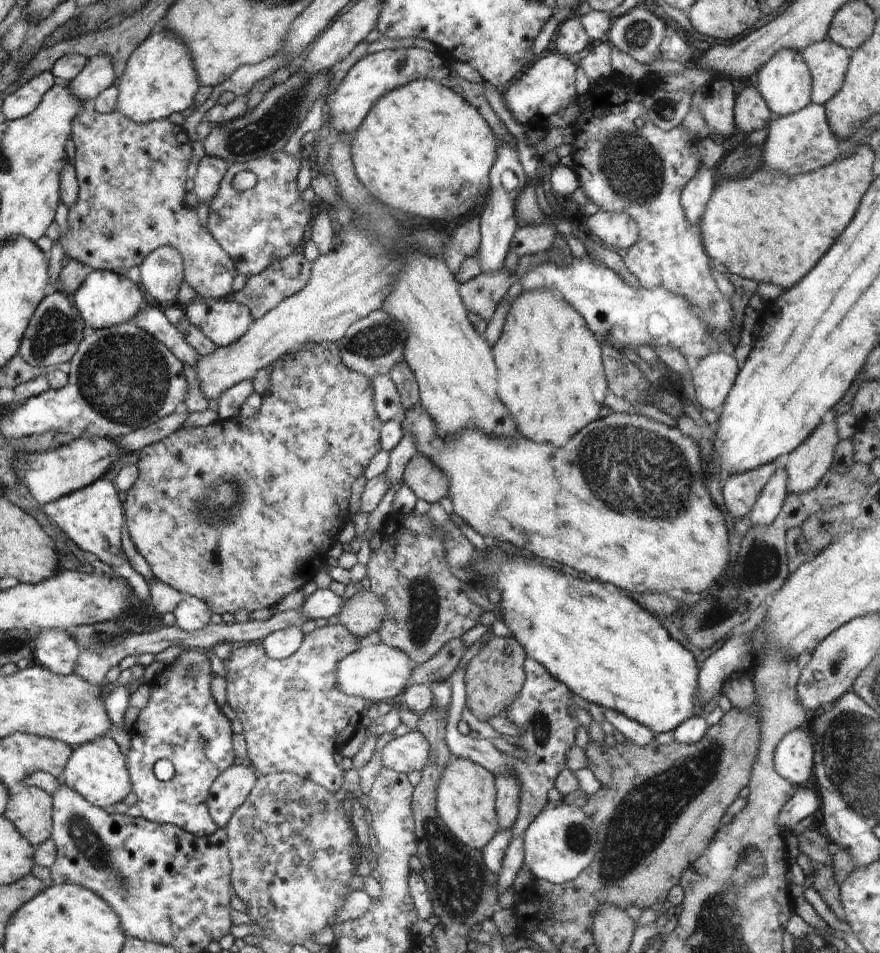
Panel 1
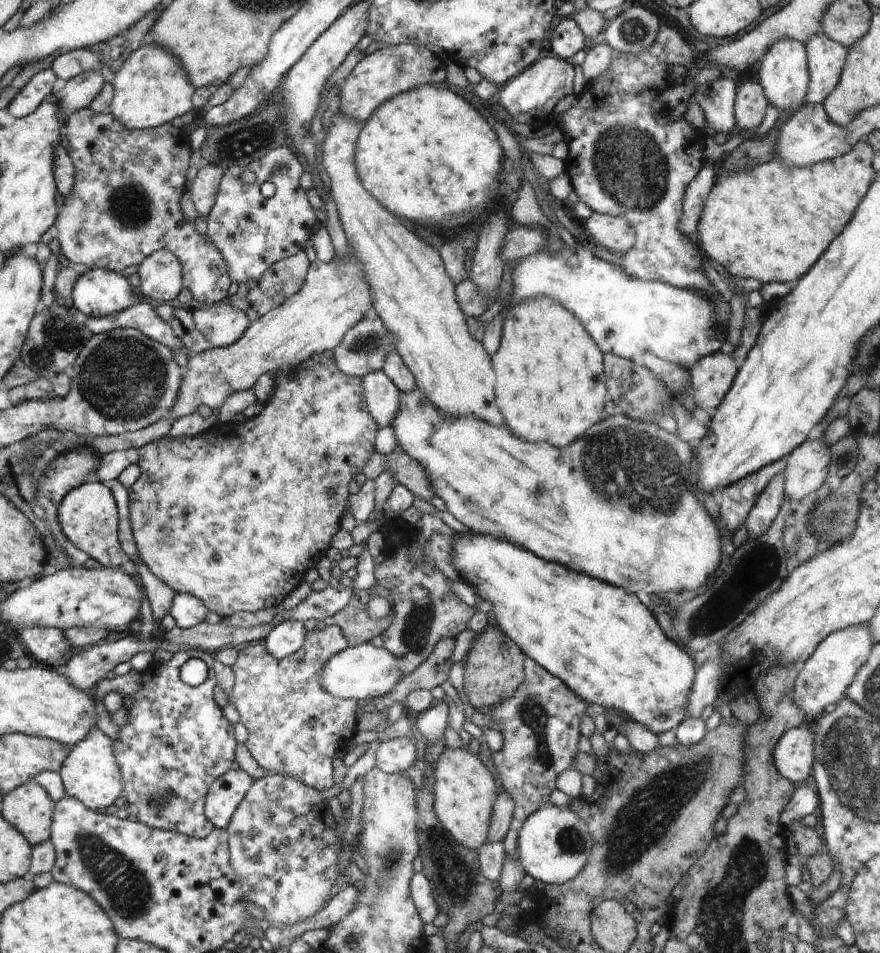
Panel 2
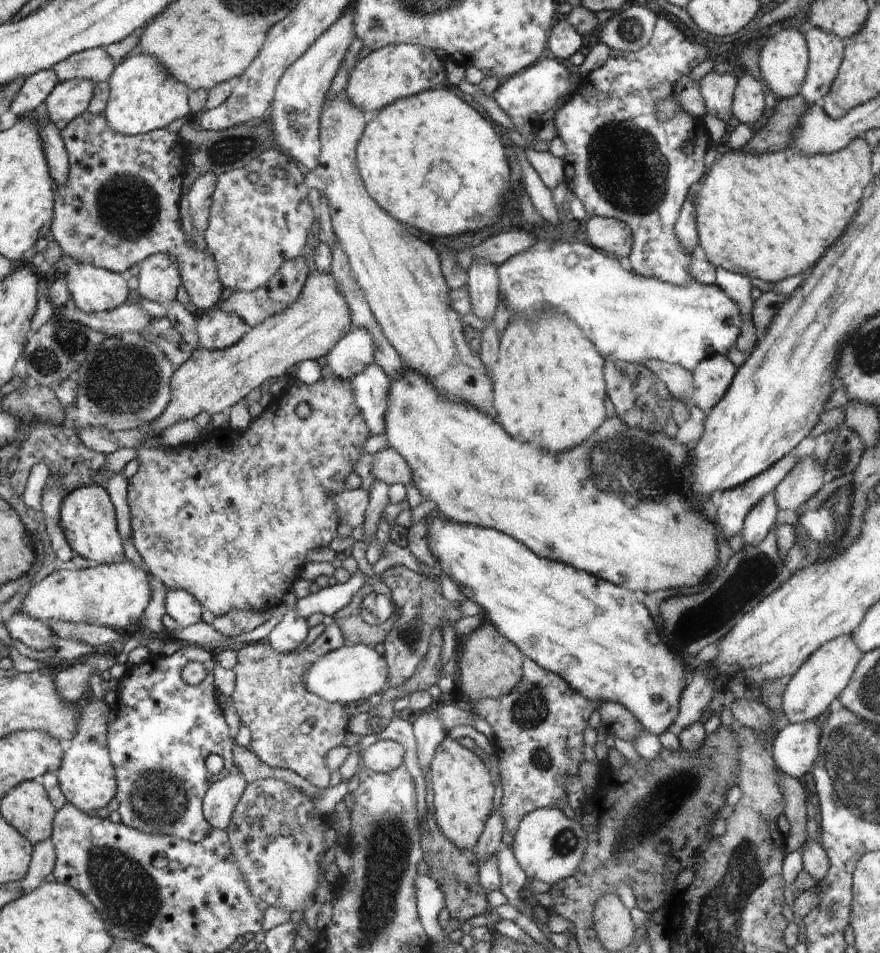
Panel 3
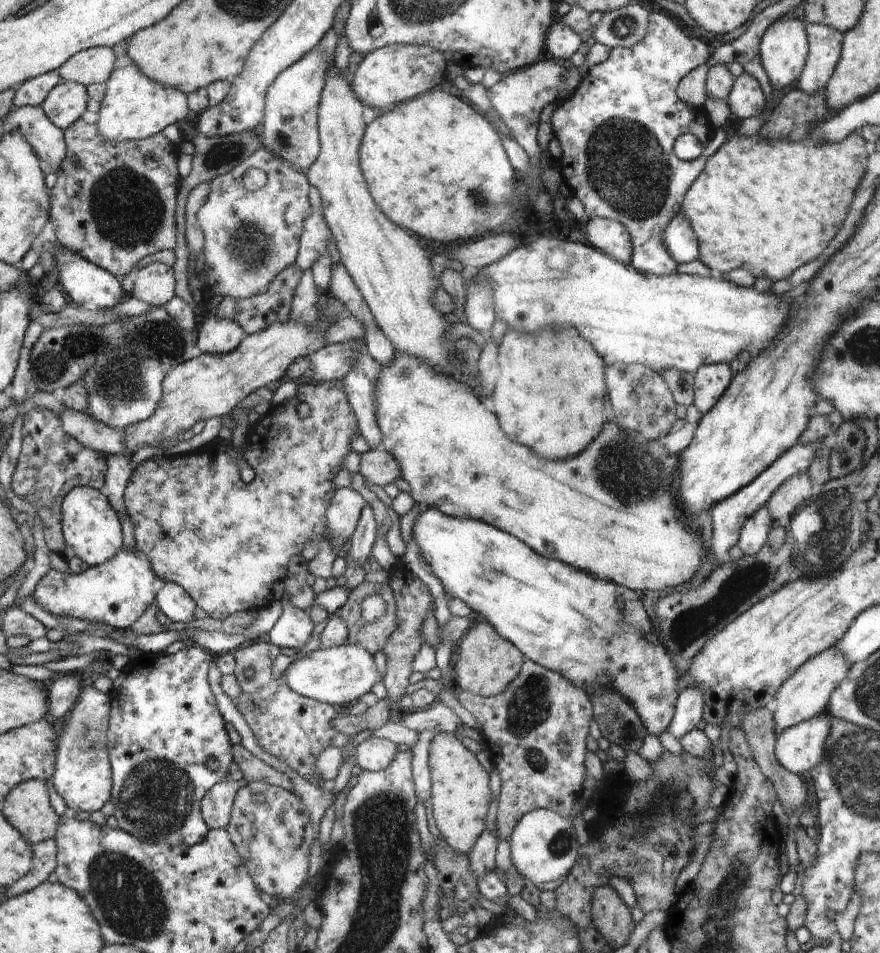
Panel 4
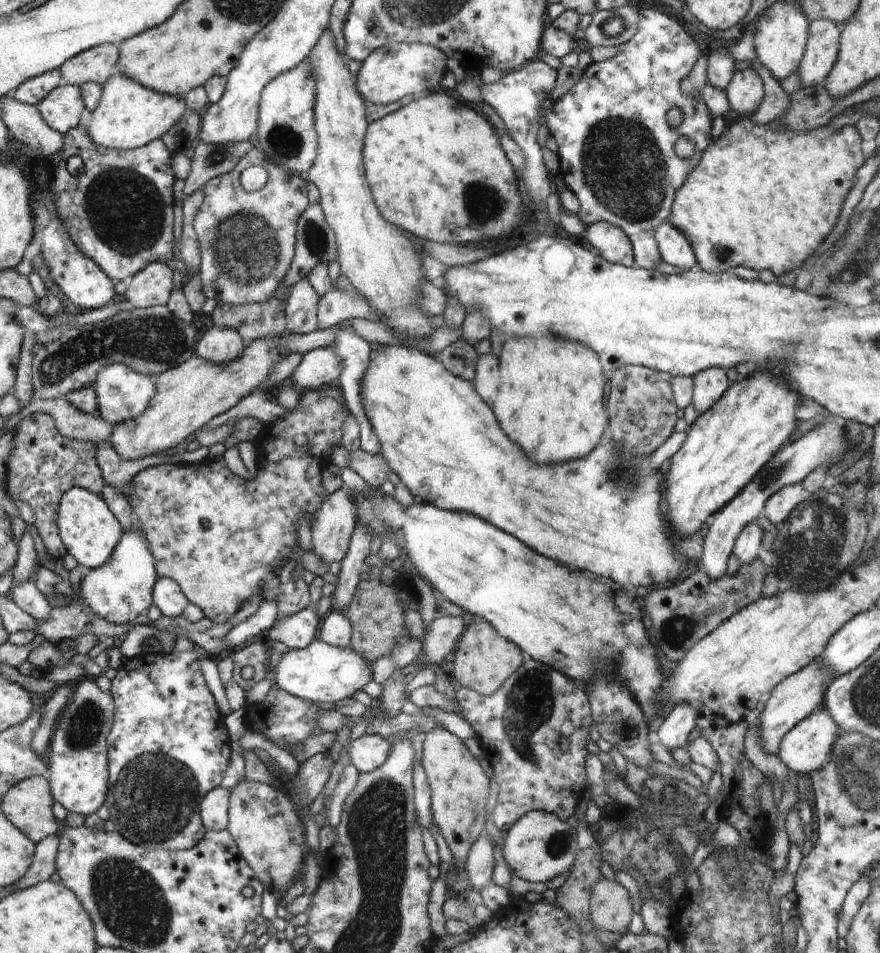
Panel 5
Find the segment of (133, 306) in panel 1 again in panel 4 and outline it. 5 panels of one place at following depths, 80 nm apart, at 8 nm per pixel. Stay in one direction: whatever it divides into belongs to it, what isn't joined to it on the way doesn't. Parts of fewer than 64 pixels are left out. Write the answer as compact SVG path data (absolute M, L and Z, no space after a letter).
M54 246L54 248L57 263L55 270L62 284L62 292L69 301L77 306L90 308L92 311L110 311L112 306L120 304L120 300L124 298L124 292L116 277L99 268L98 265L92 264L91 261L85 260L78 252L70 252L64 246Z

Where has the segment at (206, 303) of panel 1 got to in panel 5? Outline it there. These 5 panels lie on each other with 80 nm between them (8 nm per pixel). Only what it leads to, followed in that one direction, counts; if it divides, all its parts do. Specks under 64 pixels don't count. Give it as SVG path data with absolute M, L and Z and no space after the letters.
M208 328L197 344L196 354L212 364L228 364L243 358L246 343L232 328Z

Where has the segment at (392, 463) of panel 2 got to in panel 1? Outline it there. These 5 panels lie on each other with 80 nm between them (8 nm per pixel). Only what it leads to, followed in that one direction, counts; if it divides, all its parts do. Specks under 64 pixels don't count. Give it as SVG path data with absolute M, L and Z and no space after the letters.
M416 453L410 459L402 479L416 493L417 498L430 504L449 496L448 475L425 454Z

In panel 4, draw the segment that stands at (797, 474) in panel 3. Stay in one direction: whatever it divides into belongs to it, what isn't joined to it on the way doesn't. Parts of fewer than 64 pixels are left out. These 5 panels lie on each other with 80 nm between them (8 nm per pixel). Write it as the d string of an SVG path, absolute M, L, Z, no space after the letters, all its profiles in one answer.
M807 472L788 478L767 501L766 506L773 522L778 522L785 515L791 516L794 510L810 497L812 488L812 480L808 478Z

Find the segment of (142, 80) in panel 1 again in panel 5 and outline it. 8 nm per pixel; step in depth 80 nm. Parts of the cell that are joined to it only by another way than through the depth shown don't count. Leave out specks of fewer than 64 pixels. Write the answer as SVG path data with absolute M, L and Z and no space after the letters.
M115 73L102 85L98 106L86 126L91 141L112 150L136 150L169 133L186 112L184 99L156 92L124 74Z

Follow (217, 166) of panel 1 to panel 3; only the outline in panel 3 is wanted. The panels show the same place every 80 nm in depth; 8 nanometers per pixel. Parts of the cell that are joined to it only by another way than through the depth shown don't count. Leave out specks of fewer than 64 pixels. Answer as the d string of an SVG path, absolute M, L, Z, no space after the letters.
M202 174L194 180L188 192L189 215L192 218L194 229L200 234L204 233L208 227L210 204L212 204L216 180L217 177L212 174Z

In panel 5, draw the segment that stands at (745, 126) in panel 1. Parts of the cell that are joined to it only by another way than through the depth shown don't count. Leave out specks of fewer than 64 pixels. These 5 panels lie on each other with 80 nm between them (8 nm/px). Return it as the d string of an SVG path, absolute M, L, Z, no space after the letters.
M740 65L728 82L725 94L731 110L751 117L761 106L764 97L763 83L755 70Z

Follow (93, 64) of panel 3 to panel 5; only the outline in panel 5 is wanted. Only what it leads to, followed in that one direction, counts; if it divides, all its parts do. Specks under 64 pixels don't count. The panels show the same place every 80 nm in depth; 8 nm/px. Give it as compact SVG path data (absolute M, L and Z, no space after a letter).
M101 43L88 51L80 52L70 59L59 70L63 74L63 84L76 85L84 82L96 82L104 85L110 76L117 73L115 69L119 58L118 45Z

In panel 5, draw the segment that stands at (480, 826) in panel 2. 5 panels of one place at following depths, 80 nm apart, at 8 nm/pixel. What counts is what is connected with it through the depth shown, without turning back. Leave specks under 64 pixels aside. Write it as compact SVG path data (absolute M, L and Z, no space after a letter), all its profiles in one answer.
M434 728L422 734L423 748L420 764L424 768L431 790L431 812L434 825L438 826L454 856L454 869L462 873L470 846L480 838L486 818L488 778L468 748L448 730Z

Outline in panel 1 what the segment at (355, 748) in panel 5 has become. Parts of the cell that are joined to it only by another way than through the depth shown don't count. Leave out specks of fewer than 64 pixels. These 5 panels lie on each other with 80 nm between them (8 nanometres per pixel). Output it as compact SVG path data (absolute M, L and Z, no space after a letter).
M420 731L397 736L382 749L382 764L399 773L420 773L429 763L431 748Z

